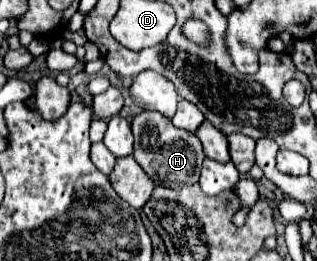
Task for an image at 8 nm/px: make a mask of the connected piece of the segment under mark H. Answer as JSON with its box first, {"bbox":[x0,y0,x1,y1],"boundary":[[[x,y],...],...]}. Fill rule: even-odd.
{"bbox":[131,110,203,188],"boundary":[[[143,110],[141,114],[137,114],[131,122],[131,128],[135,136],[133,158],[155,184],[167,188],[183,188],[199,180],[203,150],[199,138],[193,132],[175,128],[169,118],[163,118],[163,114],[153,110]]]}

